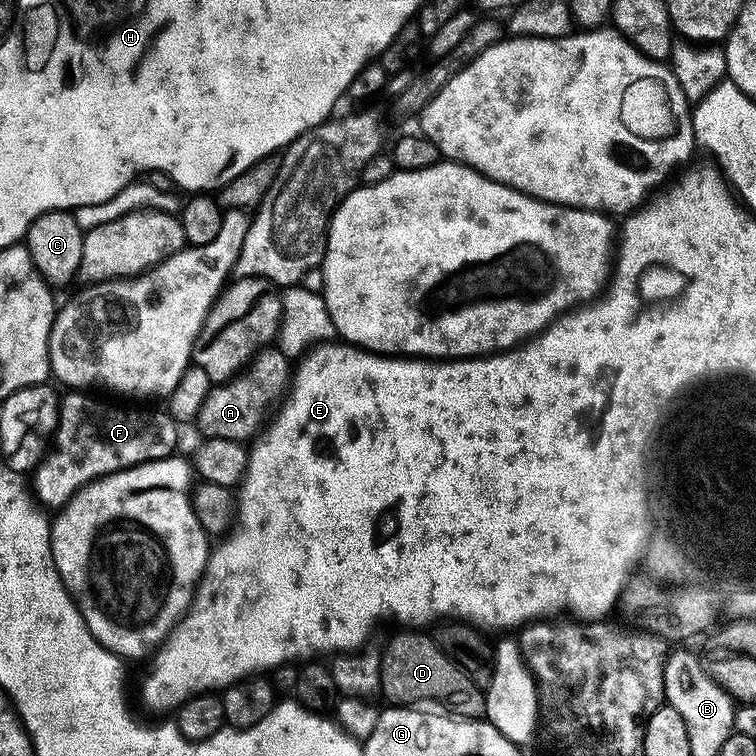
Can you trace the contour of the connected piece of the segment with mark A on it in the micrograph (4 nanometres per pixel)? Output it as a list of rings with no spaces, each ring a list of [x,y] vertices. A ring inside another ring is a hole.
[[[269,346],[257,352],[238,375],[213,387],[206,402],[202,404],[198,417],[198,425],[200,424],[201,430],[205,432],[203,435],[208,438],[251,441],[265,427],[270,416],[268,407],[275,400],[280,402],[288,396],[293,375],[293,361],[286,353],[281,352],[279,347]]]

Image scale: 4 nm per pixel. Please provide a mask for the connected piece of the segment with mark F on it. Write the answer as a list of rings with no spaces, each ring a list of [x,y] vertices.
[[[84,390],[65,392],[68,393],[61,395],[58,400],[56,429],[50,447],[40,457],[30,476],[31,491],[45,509],[63,509],[88,484],[151,460],[161,460],[177,451],[178,424],[173,420],[171,411],[164,409],[163,412],[160,408],[123,408],[120,404],[95,400],[87,396],[89,393]]]

